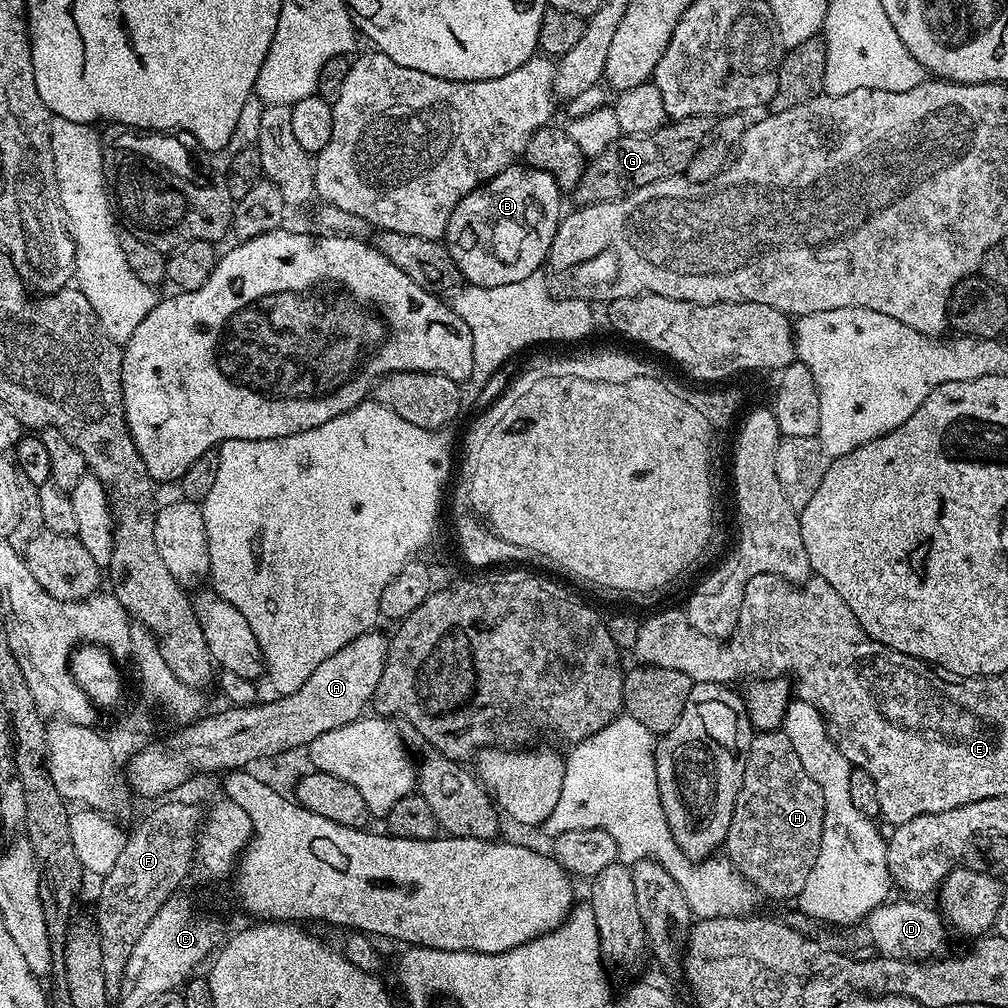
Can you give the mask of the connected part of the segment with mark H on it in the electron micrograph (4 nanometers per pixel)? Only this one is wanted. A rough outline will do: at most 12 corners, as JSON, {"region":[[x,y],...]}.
{"region":[[757,731],[722,845],[761,897],[799,897],[822,790]]}

